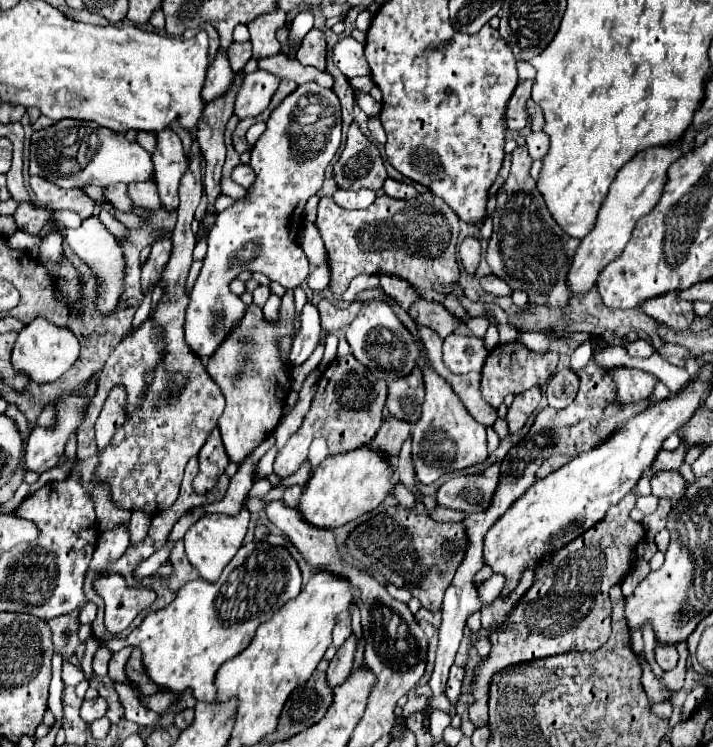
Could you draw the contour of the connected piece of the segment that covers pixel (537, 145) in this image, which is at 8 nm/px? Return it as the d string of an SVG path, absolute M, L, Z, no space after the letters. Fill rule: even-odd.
M543 131L532 132L526 136L526 145L533 160L542 160L550 146L549 136Z

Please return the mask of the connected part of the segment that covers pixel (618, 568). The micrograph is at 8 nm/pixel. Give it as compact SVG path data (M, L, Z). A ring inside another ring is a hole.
M629 493L621 503L613 505L601 523L595 523L589 531L581 533L549 559L541 559L535 567L535 581L523 599L511 609L497 629L489 633L491 653L481 659L475 667L475 679L471 683L473 703L469 705L469 719L475 727L487 725L487 701L489 683L497 671L533 661L549 655L569 651L595 651L611 633L611 601L609 589L623 581L629 573L633 559L631 549L637 547L645 537L645 527L629 517L637 497Z

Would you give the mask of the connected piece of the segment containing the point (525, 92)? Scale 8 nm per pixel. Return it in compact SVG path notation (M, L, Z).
M521 81L509 101L507 107L507 127L509 129L523 129L529 125L529 113L527 113L527 101L531 99L531 85L533 81Z

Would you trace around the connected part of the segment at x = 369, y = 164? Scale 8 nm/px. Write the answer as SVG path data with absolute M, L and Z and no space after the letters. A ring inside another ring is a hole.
M351 123L347 133L347 145L343 155L335 163L335 181L341 189L369 187L379 191L387 179L387 171L381 153L373 141L369 141L357 123Z

